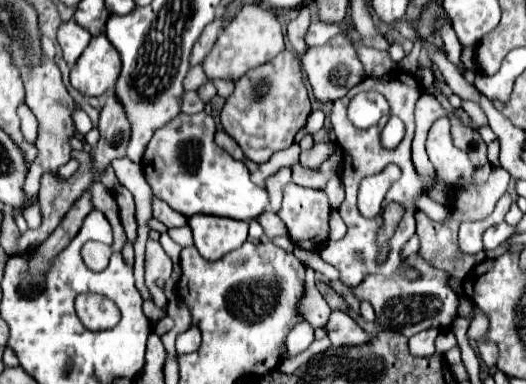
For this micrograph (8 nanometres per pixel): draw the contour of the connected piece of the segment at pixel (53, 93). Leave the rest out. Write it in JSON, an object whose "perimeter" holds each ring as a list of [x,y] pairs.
{"perimeter":[[[46,57],[42,59],[40,67],[30,67],[28,63],[18,63],[18,69],[22,71],[22,81],[26,87],[26,103],[34,111],[34,115],[40,123],[40,133],[36,139],[38,155],[36,155],[34,163],[30,163],[30,171],[26,177],[26,185],[36,189],[38,181],[44,173],[48,173],[48,171],[56,173],[62,165],[66,165],[72,159],[70,157],[70,153],[72,153],[70,139],[76,135],[76,125],[72,121],[72,113],[76,109],[76,103],[62,83],[60,69],[56,67],[56,63],[48,61]]]}

